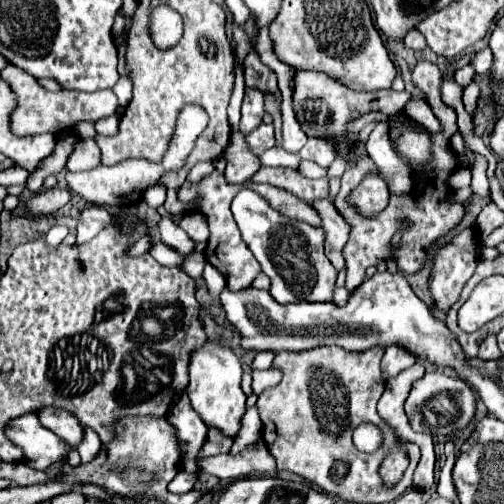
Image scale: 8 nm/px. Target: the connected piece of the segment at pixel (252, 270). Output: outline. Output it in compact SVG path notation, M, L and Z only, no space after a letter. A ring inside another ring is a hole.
M215 170L211 176L207 176L207 178L205 178L203 182L199 182L199 184L193 184L193 182L185 180L185 182L179 186L179 190L177 190L177 198L179 198L179 202L183 202L183 204L191 202L197 194L203 196L201 202L199 202L199 206L197 206L195 210L201 212L201 214L205 214L207 220L209 220L211 238L209 238L207 248L205 248L205 258L225 276L227 288L233 290L233 292L243 290L243 288L249 288L251 282L255 280L255 276L261 272L261 266L259 266L257 260L253 258L253 252L251 252L249 246L241 240L241 232L239 232L237 224L235 224L233 214L231 214L231 208L229 208L233 196L235 196L243 186L245 186L245 182L241 182L241 184L229 184L229 182L225 180L225 176Z

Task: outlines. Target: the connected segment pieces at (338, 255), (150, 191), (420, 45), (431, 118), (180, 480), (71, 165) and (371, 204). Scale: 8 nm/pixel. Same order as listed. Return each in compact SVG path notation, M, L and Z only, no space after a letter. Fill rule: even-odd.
M315 200L313 206L319 210L321 218L323 218L323 228L327 234L327 242L325 242L325 254L331 260L331 264L341 272L345 268L345 258L343 258L343 248L349 240L349 224L345 222L345 218L337 212L337 208L333 206L331 200Z
M155 185L148 188L142 196L142 200L150 207L157 209L161 206L166 198L166 188L163 185Z
M411 30L411 36L405 38L405 46L413 48L413 50L425 50L427 48L427 42L425 42L425 38L423 38L421 32Z
M419 96L411 98L409 104L405 106L405 112L407 112L409 116L413 116L419 124L423 124L427 130L431 130L431 132L441 132L439 120L435 118L435 114L431 112L429 104L427 104L423 98L419 98Z
M179 471L175 478L169 483L167 488L169 492L173 494L184 494L194 487L197 479L197 474L187 474Z
M79 138L73 152L67 158L67 170L85 172L95 168L101 162L101 152L93 138Z
M367 174L361 184L357 186L357 192L353 194L355 204L367 214L367 212L381 212L387 204L387 188L385 182L377 174Z

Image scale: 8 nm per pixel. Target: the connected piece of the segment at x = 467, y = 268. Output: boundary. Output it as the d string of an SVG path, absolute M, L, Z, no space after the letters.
M463 228L449 246L439 250L429 280L433 302L439 310L447 312L453 306L453 302L461 296L463 286L473 276L477 266L477 256L473 252L475 244L475 230Z

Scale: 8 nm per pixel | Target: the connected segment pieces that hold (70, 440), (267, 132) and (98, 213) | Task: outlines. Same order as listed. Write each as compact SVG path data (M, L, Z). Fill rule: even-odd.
M43 408L39 414L39 420L45 428L55 432L61 440L65 440L71 446L79 446L83 440L83 426L79 420L65 410L59 408Z
M261 124L247 136L247 144L255 156L261 156L265 150L275 146L275 130L273 124Z
M103 206L85 208L81 212L79 224L77 224L77 244L85 244L91 238L95 238L99 234L99 230L103 230L107 226L109 220L111 220L111 214L107 208L103 208Z

